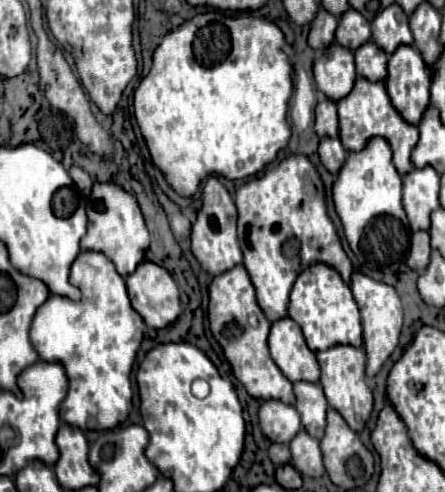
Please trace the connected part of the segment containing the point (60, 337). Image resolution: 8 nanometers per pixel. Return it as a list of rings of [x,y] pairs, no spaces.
[[[80,252],[72,264],[70,282],[82,290],[80,302],[50,294],[36,310],[30,340],[40,360],[58,362],[66,370],[70,388],[60,418],[80,430],[108,430],[124,422],[132,408],[130,372],[146,324],[130,304],[124,278],[102,252]]]

